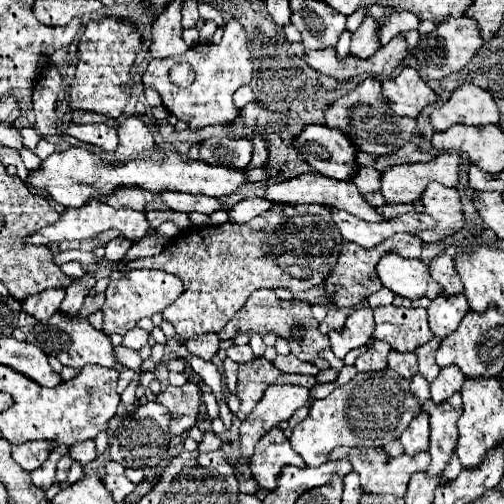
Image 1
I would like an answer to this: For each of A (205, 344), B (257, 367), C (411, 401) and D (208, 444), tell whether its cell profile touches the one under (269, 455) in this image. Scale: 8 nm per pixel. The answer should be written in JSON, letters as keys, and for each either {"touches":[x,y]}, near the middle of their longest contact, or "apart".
{"A":"apart","B":"apart","C":{"touches":[296,452]},"D":"apart"}

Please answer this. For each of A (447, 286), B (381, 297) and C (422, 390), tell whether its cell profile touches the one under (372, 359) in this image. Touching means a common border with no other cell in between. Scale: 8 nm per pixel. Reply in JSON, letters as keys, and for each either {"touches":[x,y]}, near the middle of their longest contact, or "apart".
{"A":"apart","B":"apart","C":"apart"}

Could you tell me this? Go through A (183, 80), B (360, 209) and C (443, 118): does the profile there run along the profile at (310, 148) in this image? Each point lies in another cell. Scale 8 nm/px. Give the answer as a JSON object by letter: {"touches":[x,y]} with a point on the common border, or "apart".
{"A":"apart","B":{"touches":[331,177]},"C":"apart"}

